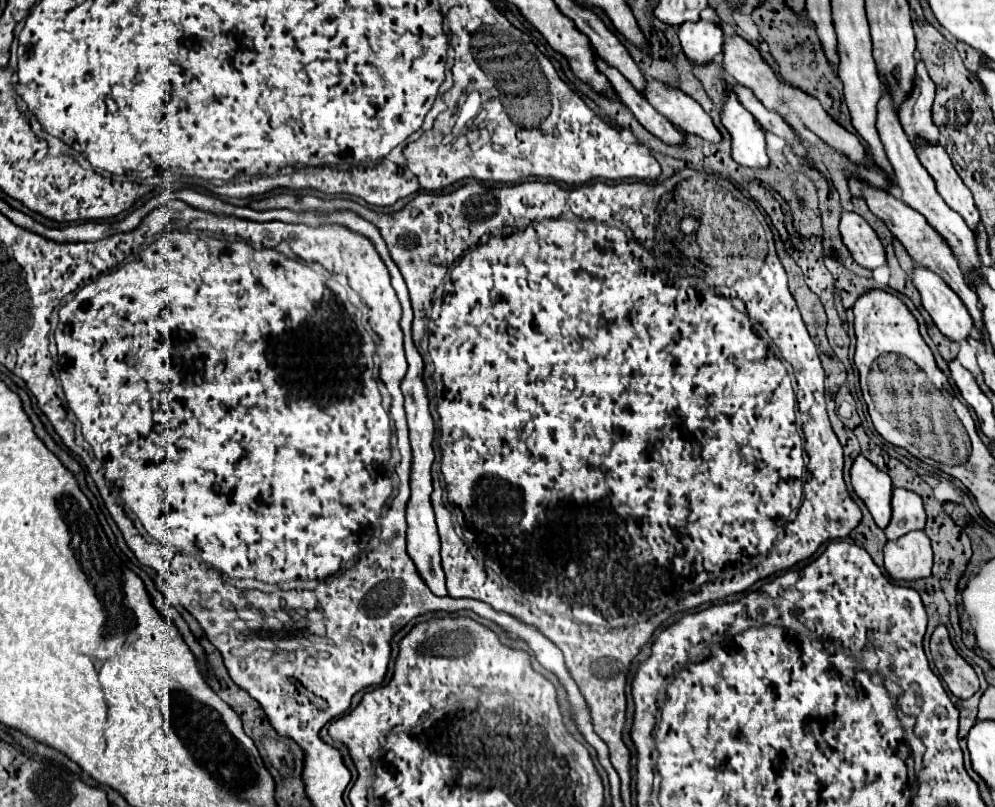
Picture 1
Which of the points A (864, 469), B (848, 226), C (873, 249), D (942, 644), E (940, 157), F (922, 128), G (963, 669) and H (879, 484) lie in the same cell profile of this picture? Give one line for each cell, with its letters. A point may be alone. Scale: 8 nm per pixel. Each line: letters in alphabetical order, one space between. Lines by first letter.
A H
B C
D G
E
F

